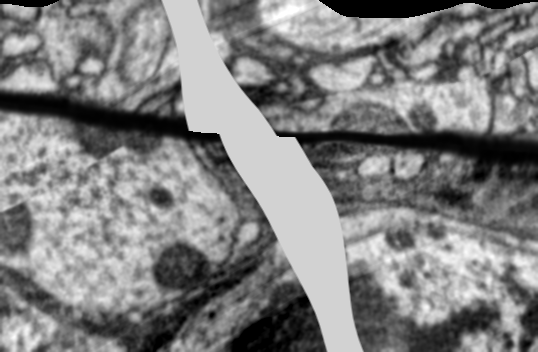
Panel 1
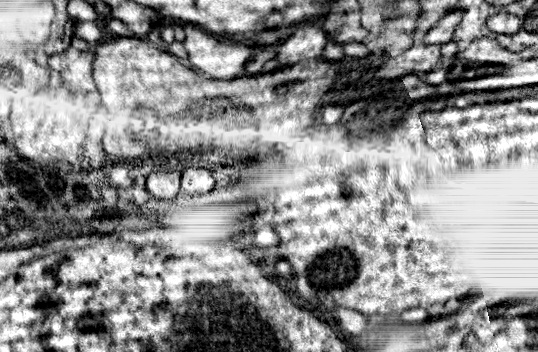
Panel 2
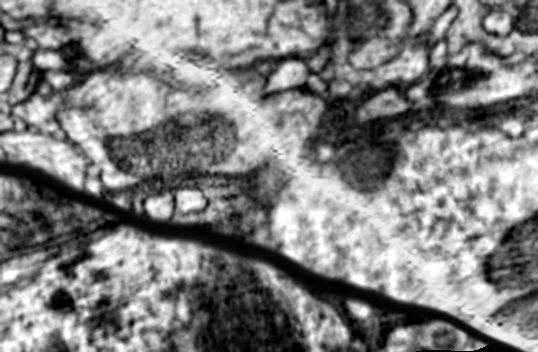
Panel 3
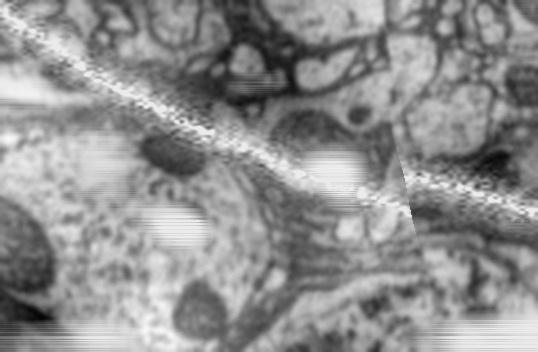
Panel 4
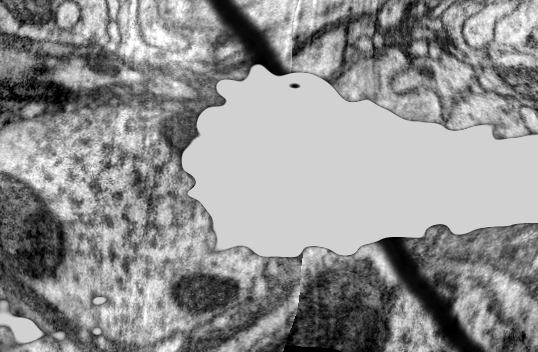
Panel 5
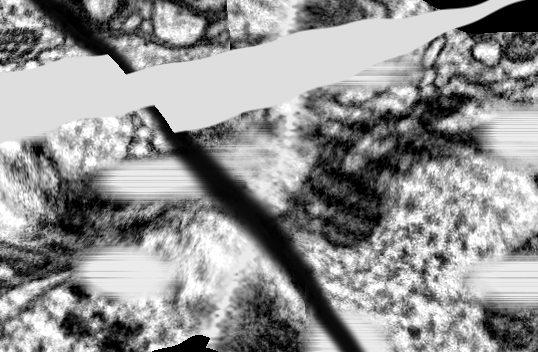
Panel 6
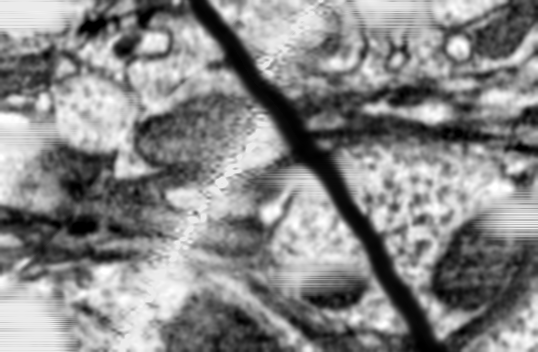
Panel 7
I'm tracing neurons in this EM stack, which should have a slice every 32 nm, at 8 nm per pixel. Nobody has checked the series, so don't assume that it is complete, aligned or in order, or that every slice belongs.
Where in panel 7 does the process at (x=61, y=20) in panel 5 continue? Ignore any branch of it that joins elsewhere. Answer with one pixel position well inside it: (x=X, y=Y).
(x=457, y=46)

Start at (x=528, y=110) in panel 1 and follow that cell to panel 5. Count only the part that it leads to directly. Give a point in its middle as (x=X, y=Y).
(x=443, y=78)

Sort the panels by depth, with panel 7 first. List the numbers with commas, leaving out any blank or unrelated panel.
7, 5, 6, 3, 2, 4, 1

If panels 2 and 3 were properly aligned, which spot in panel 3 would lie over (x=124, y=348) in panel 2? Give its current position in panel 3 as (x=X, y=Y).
(x=141, y=336)

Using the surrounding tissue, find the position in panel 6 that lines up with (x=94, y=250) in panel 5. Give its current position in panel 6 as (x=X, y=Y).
(x=449, y=326)

